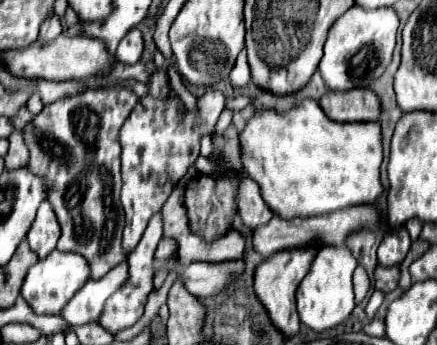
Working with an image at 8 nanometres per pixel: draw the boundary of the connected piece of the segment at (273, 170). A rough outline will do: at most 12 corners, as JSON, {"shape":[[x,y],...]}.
{"shape":[[312,98],[248,118],[242,170],[282,218],[382,194],[376,122]]}

